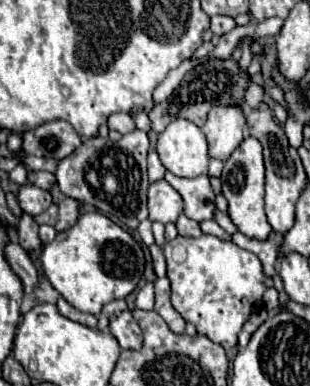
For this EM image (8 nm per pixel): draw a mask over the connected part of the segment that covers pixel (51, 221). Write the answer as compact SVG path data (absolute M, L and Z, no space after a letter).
M53 203L45 213L41 213L41 215L37 215L35 217L35 221L41 225L41 223L47 223L47 225L55 225L57 223L57 217L59 217L59 205L57 203Z

